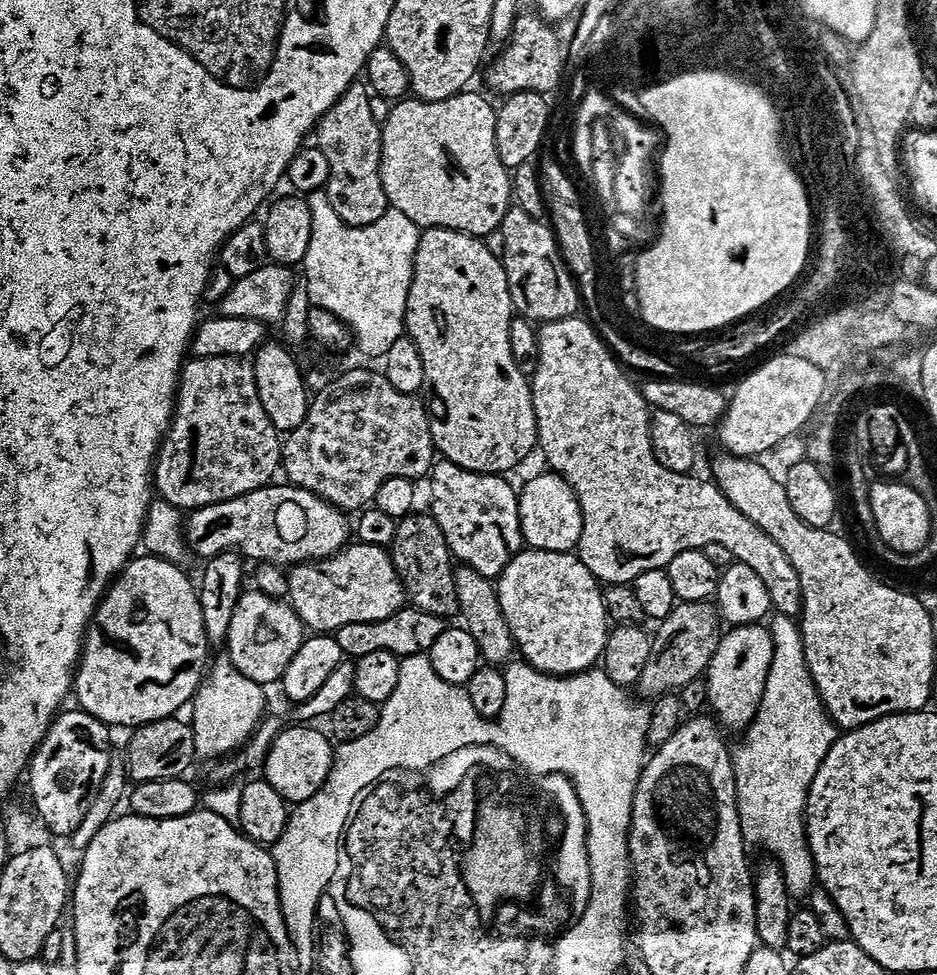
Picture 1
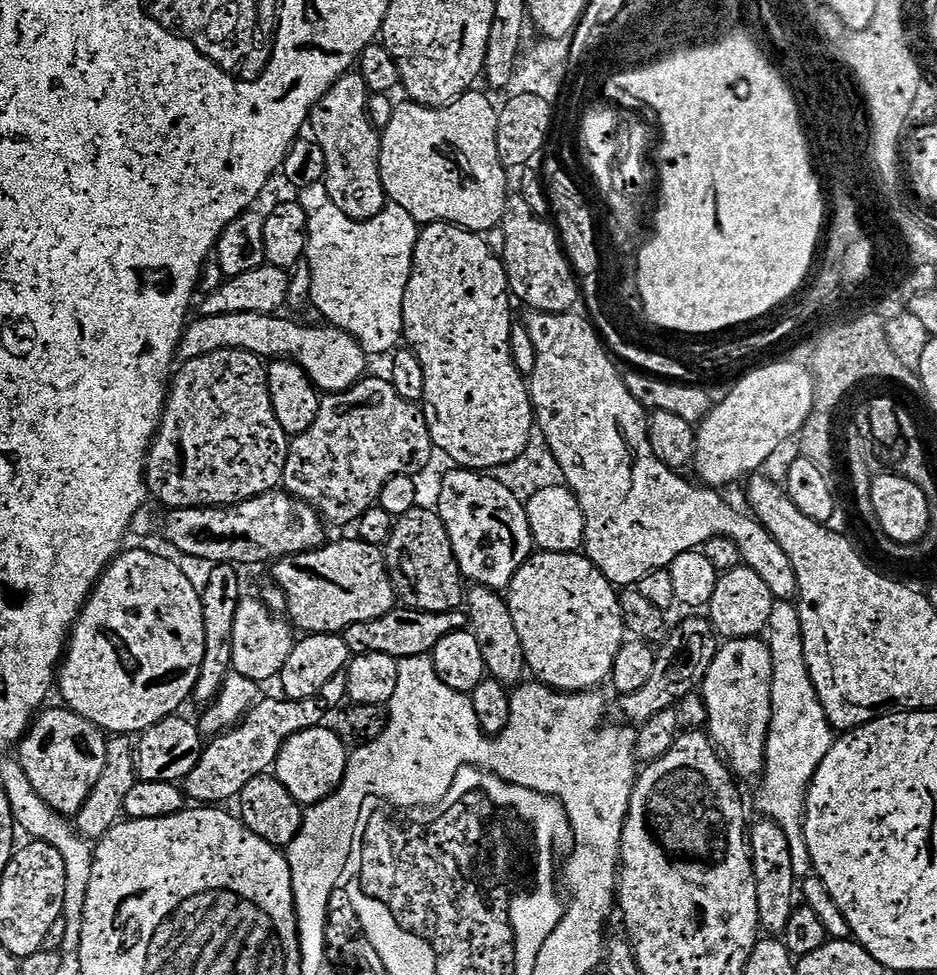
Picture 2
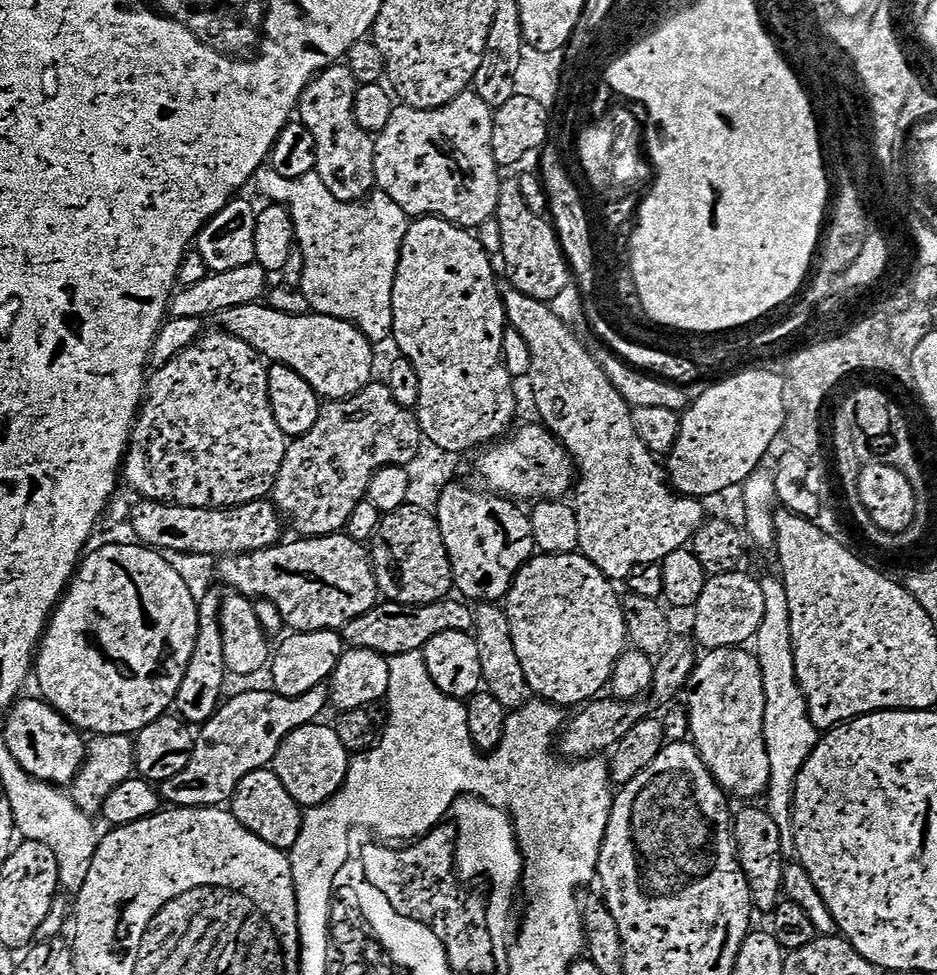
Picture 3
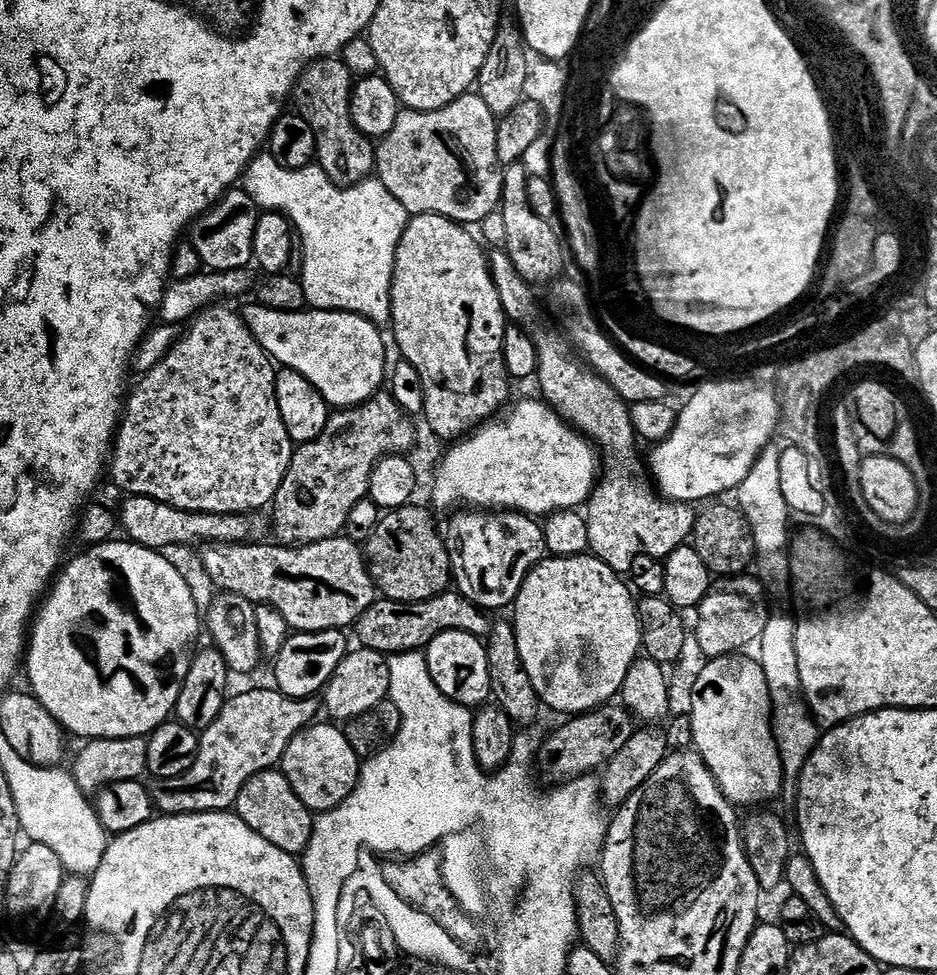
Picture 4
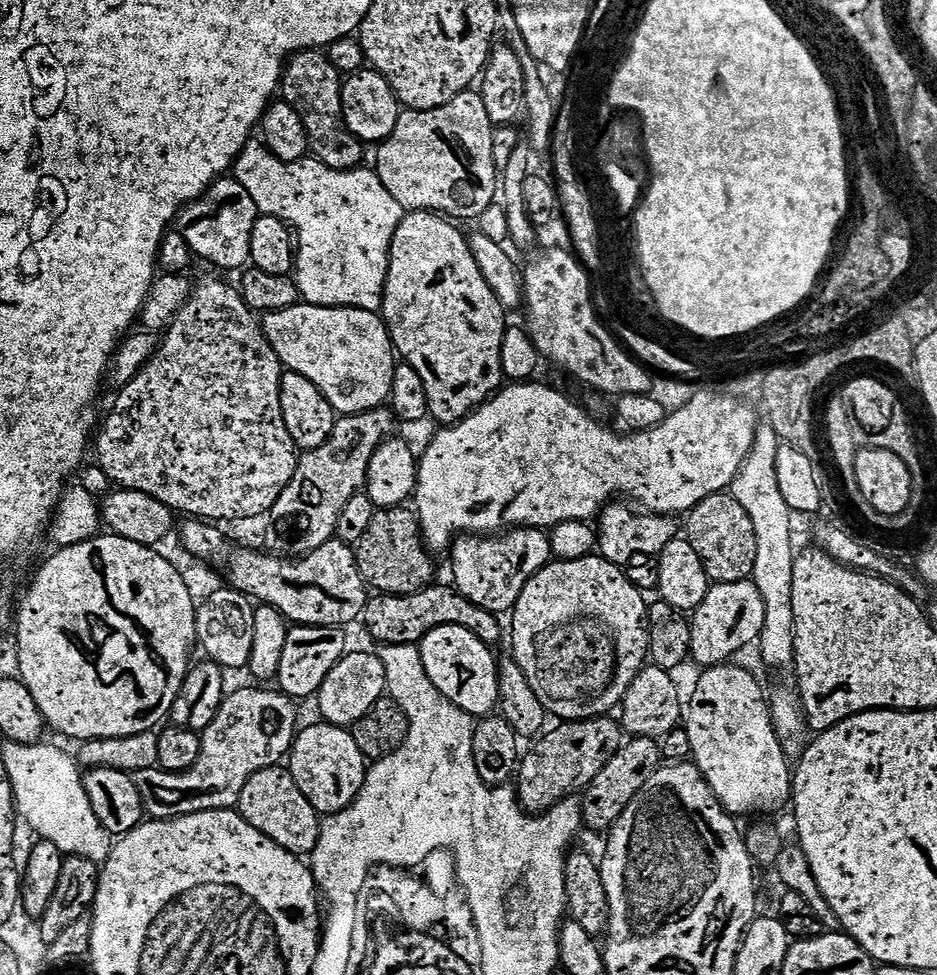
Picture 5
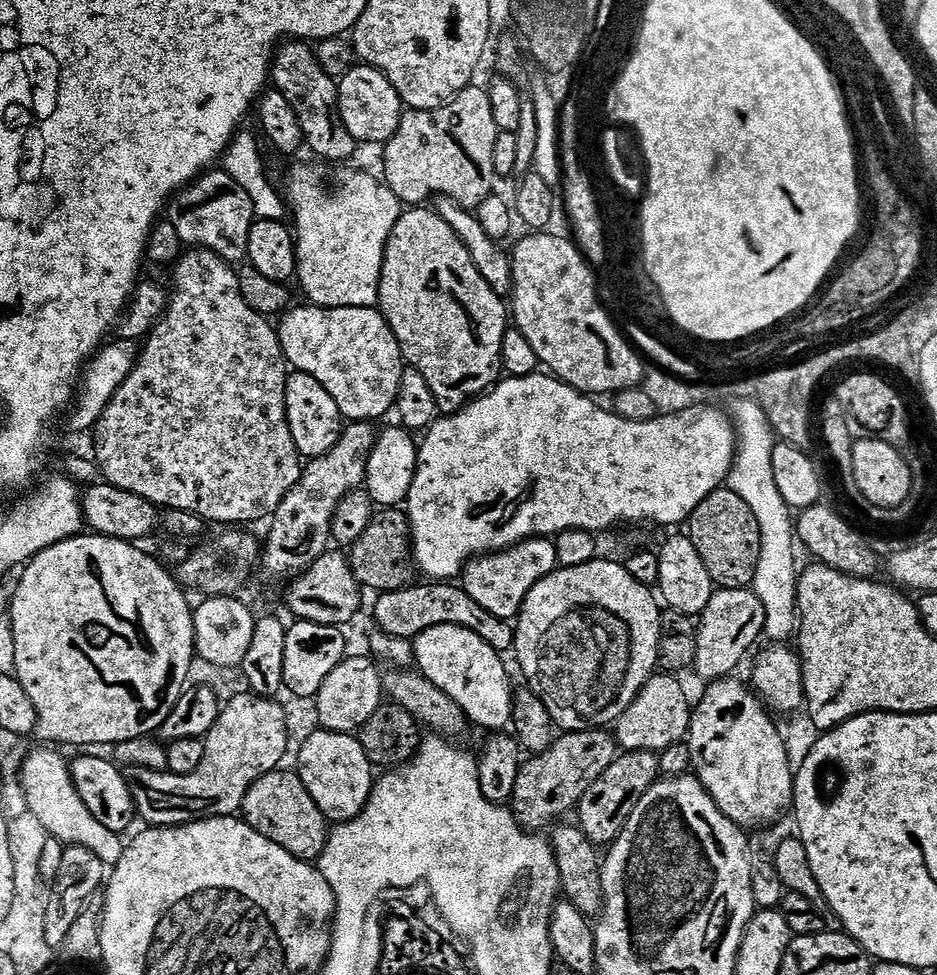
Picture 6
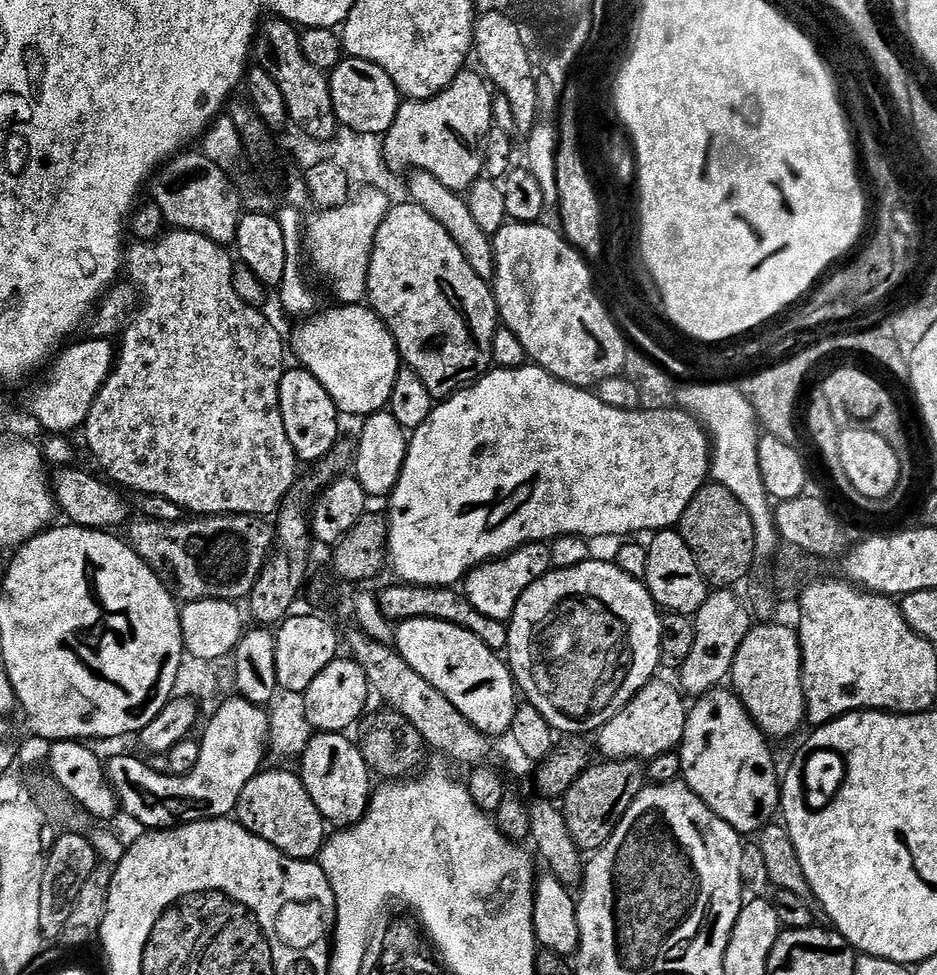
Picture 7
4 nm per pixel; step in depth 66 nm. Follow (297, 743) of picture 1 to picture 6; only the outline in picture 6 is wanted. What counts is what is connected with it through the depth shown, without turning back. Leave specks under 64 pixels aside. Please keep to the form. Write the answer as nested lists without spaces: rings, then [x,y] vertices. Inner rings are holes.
[[[316,730],[304,740],[300,748],[300,781],[306,786],[310,798],[332,822],[352,820],[364,808],[374,783],[374,765],[362,750],[359,739],[346,732]]]

